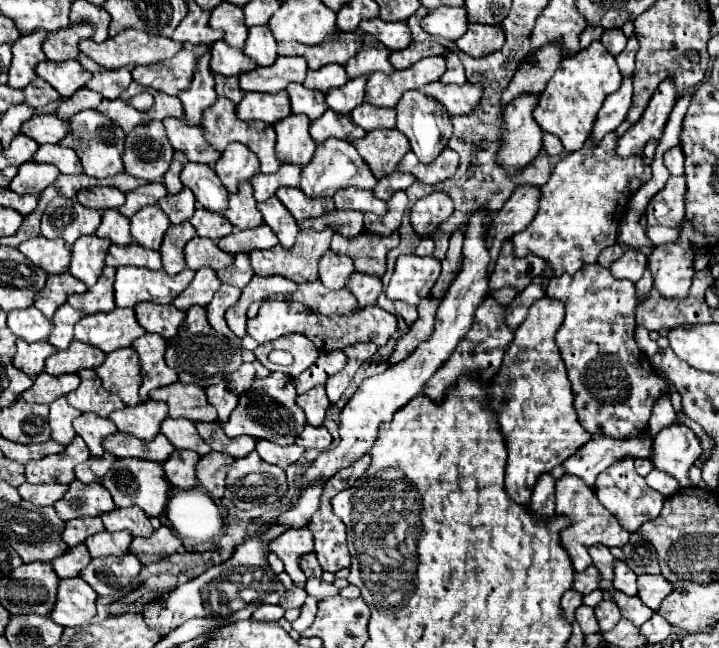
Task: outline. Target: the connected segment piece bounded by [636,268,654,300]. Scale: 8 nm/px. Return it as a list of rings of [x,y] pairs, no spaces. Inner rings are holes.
[[[646,268],[644,270],[644,274],[642,274],[642,278],[638,280],[638,284],[636,284],[636,290],[638,290],[638,300],[642,300],[646,294],[648,294],[648,290],[650,290],[650,286],[652,286],[652,274],[650,274],[650,270]]]

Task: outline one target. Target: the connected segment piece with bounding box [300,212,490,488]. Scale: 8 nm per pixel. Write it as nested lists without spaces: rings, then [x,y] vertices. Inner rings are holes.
[[[478,212],[470,218],[470,224],[466,226],[466,238],[464,238],[464,248],[462,248],[462,254],[464,254],[462,272],[458,274],[458,278],[454,280],[454,284],[446,292],[444,300],[440,302],[440,308],[438,308],[438,314],[436,314],[436,326],[434,326],[434,332],[430,334],[430,338],[426,342],[422,342],[402,362],[390,366],[382,374],[366,378],[360,384],[356,394],[350,398],[350,402],[340,412],[340,444],[334,450],[322,452],[304,470],[300,488],[314,486],[316,482],[328,482],[342,468],[348,468],[356,460],[360,460],[376,442],[378,426],[382,422],[390,422],[394,412],[400,410],[402,406],[406,406],[406,402],[410,402],[422,390],[422,386],[428,382],[428,378],[448,360],[448,356],[454,352],[456,344],[466,336],[466,332],[470,330],[470,326],[474,322],[476,308],[484,302],[484,298],[488,294],[486,270],[488,270],[488,264],[490,264],[490,256],[488,256],[488,248],[486,248],[486,234],[488,232],[482,226],[484,218],[486,218],[486,214]]]

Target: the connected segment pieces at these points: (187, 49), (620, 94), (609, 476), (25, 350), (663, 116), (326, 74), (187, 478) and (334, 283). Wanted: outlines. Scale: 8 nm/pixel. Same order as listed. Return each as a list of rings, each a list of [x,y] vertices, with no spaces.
[[[184,44],[184,48],[170,60],[162,60],[150,66],[136,66],[132,70],[132,78],[142,86],[152,86],[154,90],[176,96],[190,86],[196,58],[204,52],[208,52],[208,46]]]
[[[626,76],[622,86],[614,94],[610,94],[610,98],[606,98],[602,110],[598,112],[598,122],[594,122],[594,130],[590,136],[592,146],[596,146],[604,138],[604,134],[614,132],[626,120],[630,102],[632,102],[632,76]]]
[[[622,458],[620,462],[614,462],[614,466],[606,468],[602,474],[598,474],[596,480],[596,488],[594,488],[598,502],[618,518],[620,526],[628,532],[636,532],[638,526],[642,526],[648,520],[658,518],[662,504],[664,504],[664,496],[656,490],[652,490],[644,478],[640,478],[634,470],[634,460],[630,458]]]
[[[20,338],[16,340],[16,356],[14,356],[14,366],[22,372],[26,372],[30,378],[36,378],[40,372],[44,372],[44,362],[48,356],[56,352],[56,348],[48,342],[22,342]]]
[[[670,80],[662,82],[650,98],[650,104],[642,118],[626,130],[624,136],[618,138],[616,154],[618,156],[642,156],[644,146],[650,140],[660,140],[668,116],[676,104],[676,90]]]
[[[326,64],[322,66],[322,70],[310,70],[304,86],[312,88],[312,90],[320,90],[320,92],[328,92],[334,86],[344,86],[348,82],[346,70],[344,66],[338,64]]]
[[[174,450],[170,458],[162,464],[162,468],[172,486],[190,490],[190,488],[196,488],[198,484],[196,462],[198,462],[198,454],[194,454],[192,450]]]
[[[328,250],[322,256],[320,262],[320,280],[326,288],[330,290],[338,290],[346,286],[348,276],[354,272],[354,262],[348,256],[342,254],[334,254],[332,250]]]

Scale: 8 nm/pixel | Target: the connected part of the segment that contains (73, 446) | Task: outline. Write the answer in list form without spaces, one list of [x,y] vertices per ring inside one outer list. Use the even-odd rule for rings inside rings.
[[[76,436],[74,442],[70,442],[62,454],[30,460],[26,464],[26,480],[30,484],[70,484],[74,480],[74,466],[86,462],[86,458],[90,458],[88,446],[80,436]]]

